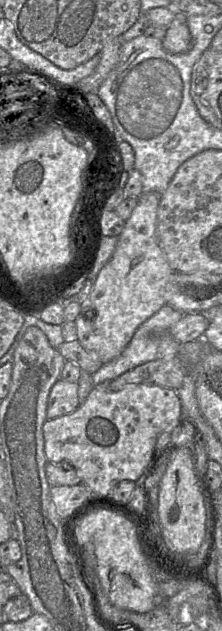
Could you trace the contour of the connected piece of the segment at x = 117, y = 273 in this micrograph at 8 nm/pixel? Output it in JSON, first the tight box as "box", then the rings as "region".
{"box":[74,193,174,363],"region":[[[144,193],[131,216],[125,221],[122,233],[118,236],[115,251],[102,267],[93,282],[92,290],[82,305],[80,315],[74,321],[77,339],[90,353],[95,353],[101,362],[107,363],[124,351],[138,327],[169,302],[171,291],[170,275],[174,272],[162,252],[157,239],[157,210],[160,193]]]}

